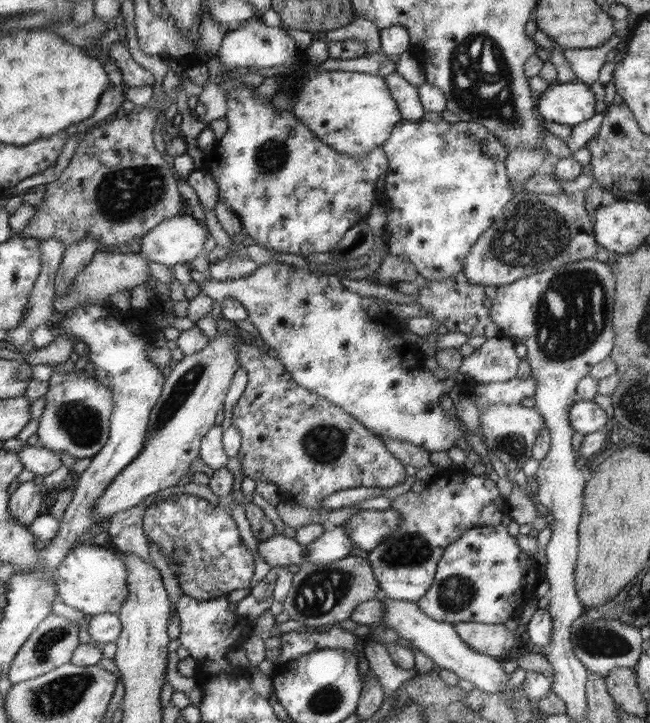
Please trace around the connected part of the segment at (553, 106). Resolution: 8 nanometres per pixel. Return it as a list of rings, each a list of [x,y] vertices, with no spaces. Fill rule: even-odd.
[[[557,82],[539,95],[538,112],[544,121],[574,127],[594,116],[596,101],[590,85],[584,82]]]

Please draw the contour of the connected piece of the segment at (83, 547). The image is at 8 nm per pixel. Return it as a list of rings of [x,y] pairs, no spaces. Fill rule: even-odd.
[[[78,544],[60,563],[56,571],[55,589],[62,602],[91,617],[104,613],[116,613],[130,594],[126,561],[120,551],[113,552],[108,547],[97,544]]]

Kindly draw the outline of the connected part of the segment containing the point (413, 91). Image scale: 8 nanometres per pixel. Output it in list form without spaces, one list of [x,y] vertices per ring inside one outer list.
[[[396,72],[389,74],[385,79],[402,117],[409,121],[422,121],[426,110],[420,102],[417,87]]]

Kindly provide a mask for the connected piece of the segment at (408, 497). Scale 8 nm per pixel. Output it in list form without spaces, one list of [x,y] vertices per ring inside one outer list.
[[[452,466],[426,481],[423,491],[406,491],[390,503],[389,508],[399,514],[398,526],[394,532],[386,535],[386,538],[383,538],[376,548],[369,551],[367,557],[380,590],[388,598],[397,601],[417,602],[422,599],[435,582],[438,560],[442,558],[446,546],[456,542],[471,528],[500,525],[504,514],[509,514],[508,504],[498,492],[496,482],[492,482],[486,474],[470,473],[468,470]]]

